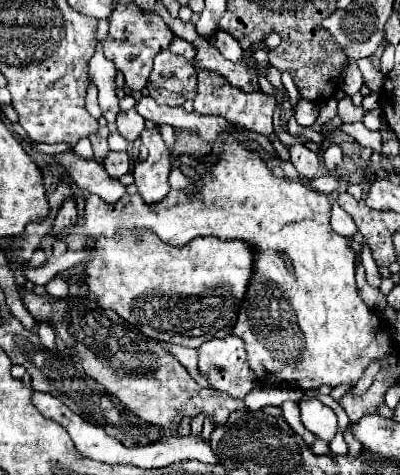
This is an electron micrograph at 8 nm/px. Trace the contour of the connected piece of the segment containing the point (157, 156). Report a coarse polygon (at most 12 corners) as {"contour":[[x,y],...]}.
{"contour":[[157,129],[141,141],[149,155],[135,167],[135,185],[147,203],[169,193],[171,151]]}

